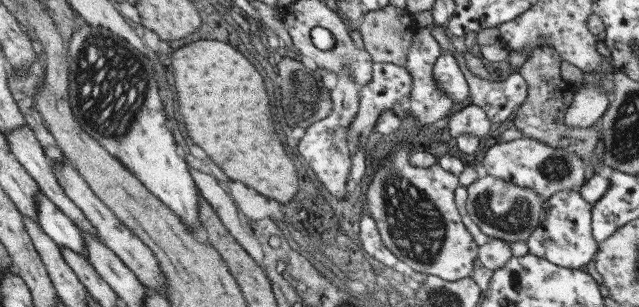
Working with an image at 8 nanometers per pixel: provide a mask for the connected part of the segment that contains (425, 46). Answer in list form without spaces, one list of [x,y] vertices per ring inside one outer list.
[[[423,27],[416,30],[405,66],[412,75],[413,85],[405,106],[408,114],[417,120],[414,126],[418,126],[418,128],[424,128],[424,126],[434,124],[437,120],[448,116],[450,108],[454,106],[453,100],[442,89],[436,87],[436,81],[433,79],[433,66],[438,61],[441,52],[437,40],[432,37],[430,28]]]

